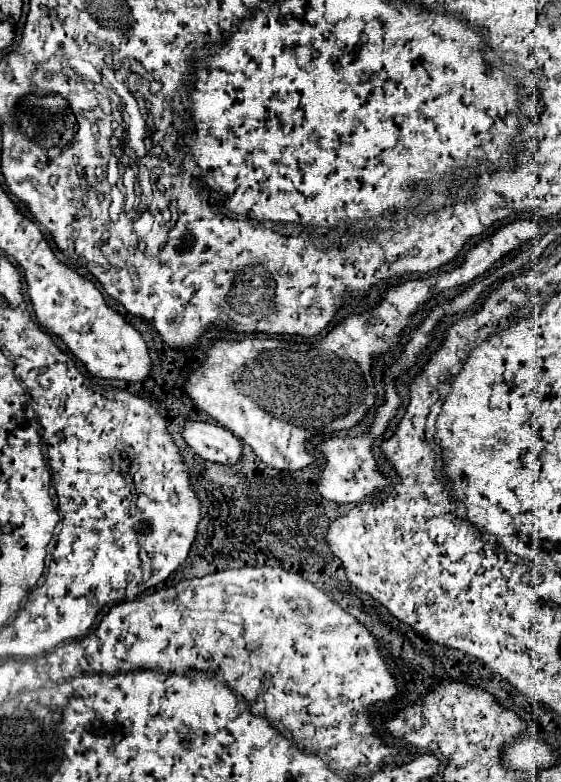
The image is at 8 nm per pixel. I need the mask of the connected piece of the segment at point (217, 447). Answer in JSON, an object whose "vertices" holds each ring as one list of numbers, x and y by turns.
{"vertices":[[189,420,183,436,185,442,205,460,217,464,237,464,241,460,243,448,239,438,235,438,223,426]]}

